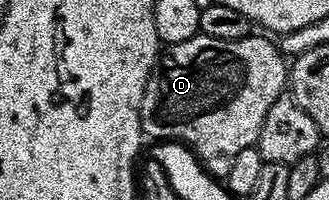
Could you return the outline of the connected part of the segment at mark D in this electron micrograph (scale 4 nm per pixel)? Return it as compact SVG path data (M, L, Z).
M199 32L192 40L169 47L159 57L146 85L142 101L143 135L150 140L173 140L190 147L215 178L225 180L236 155L257 143L268 108L288 86L287 59L281 49L266 38L251 36L225 42Z

